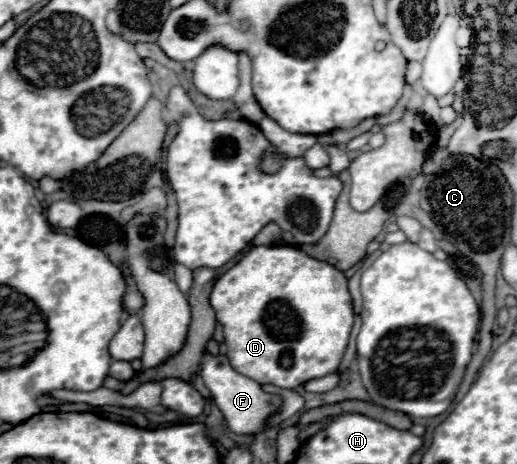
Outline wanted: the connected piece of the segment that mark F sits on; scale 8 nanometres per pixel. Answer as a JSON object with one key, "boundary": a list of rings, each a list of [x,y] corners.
{"boundary":[[[205,354],[205,362],[201,366],[201,378],[203,378],[205,386],[209,388],[215,404],[221,410],[221,414],[225,416],[227,426],[235,434],[257,434],[257,432],[261,432],[265,418],[271,416],[281,404],[279,396],[265,394],[255,380],[249,380],[247,376],[241,376],[239,372],[235,372],[231,368],[227,356],[221,356],[221,354],[219,356]]]}

